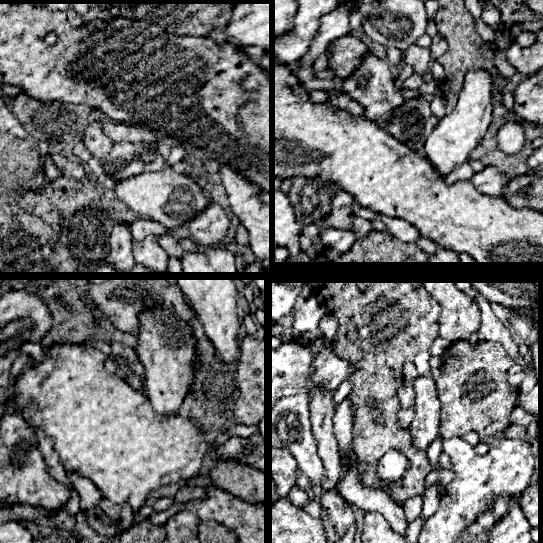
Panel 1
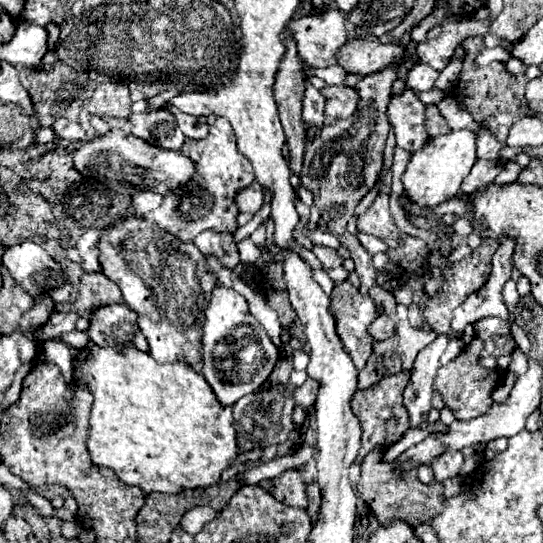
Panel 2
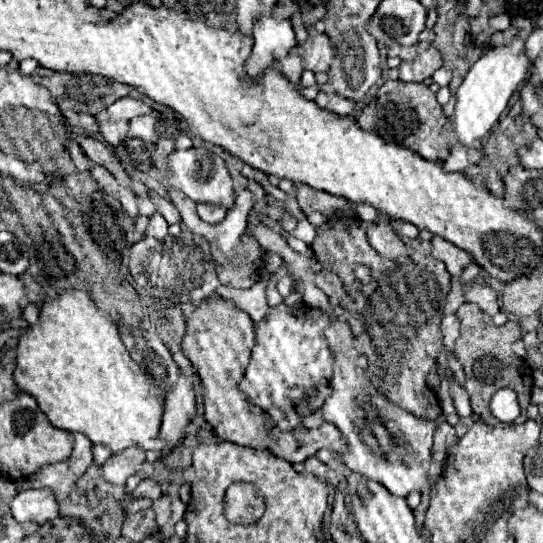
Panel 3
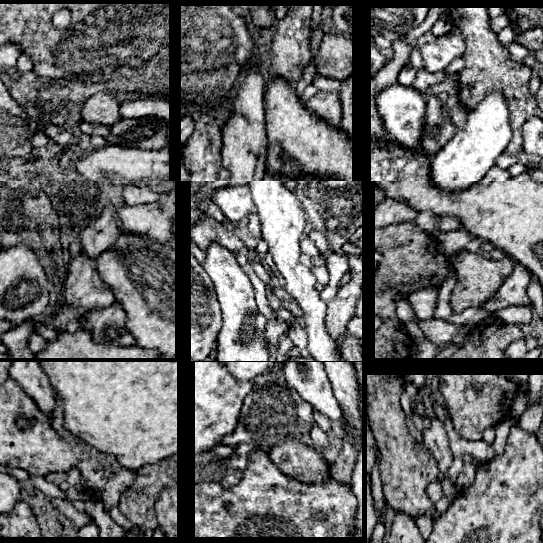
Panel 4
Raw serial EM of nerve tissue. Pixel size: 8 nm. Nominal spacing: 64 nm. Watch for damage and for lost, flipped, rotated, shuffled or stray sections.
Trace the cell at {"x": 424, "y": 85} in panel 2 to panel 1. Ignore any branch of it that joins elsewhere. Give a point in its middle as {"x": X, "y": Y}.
{"x": 415, "y": 82}

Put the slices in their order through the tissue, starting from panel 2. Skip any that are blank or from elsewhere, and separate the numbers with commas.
2, 4, 1, 3

